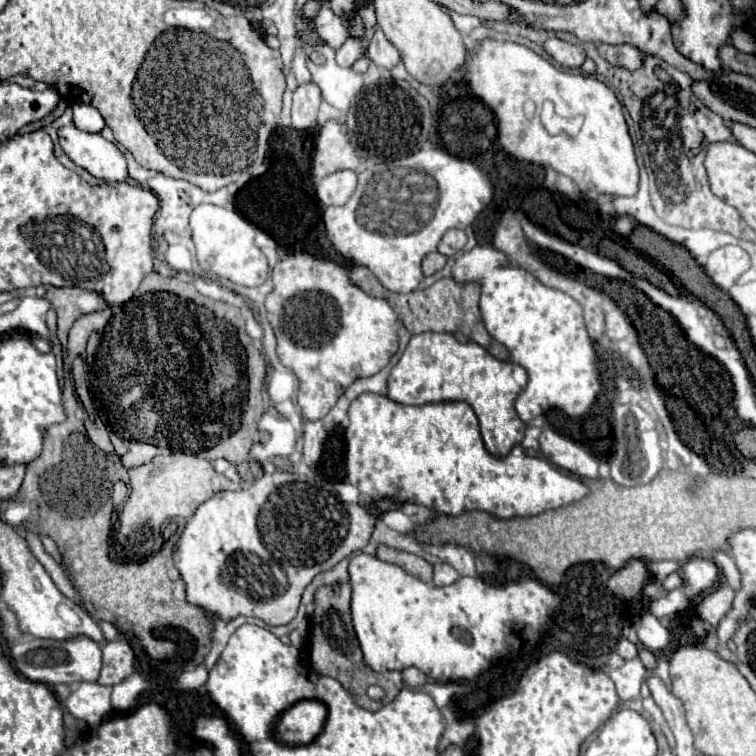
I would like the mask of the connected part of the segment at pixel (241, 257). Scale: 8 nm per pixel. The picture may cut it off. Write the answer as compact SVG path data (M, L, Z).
M200 204L190 216L192 240L196 246L196 256L206 272L214 272L240 286L260 286L268 278L268 262L262 250L254 244L256 226L240 216L236 210L226 210L214 204Z

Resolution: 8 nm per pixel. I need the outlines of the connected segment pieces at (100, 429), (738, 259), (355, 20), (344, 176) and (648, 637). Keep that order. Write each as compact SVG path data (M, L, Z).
M98 416L95 422L89 419L85 421L85 427L89 439L106 454L113 454L113 445L109 438L109 428L102 423Z
M722 246L714 250L704 264L704 270L710 280L722 290L728 290L748 268L750 258L740 246Z
M346 12L342 18L344 18L344 26L348 28L350 38L364 38L366 28L364 28L364 24L362 24L362 20L360 20L358 14L354 14L354 12Z
M338 170L316 184L316 196L326 206L340 206L350 200L356 190L356 174L352 170Z
M644 614L634 628L638 632L640 642L648 650L660 650L668 644L668 630L652 614Z

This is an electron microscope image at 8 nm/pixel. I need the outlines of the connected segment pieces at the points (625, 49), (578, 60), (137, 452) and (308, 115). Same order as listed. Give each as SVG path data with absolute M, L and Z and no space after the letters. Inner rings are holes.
M604 44L602 48L604 52L604 58L612 64L612 66L624 66L628 70L634 70L642 64L642 58L644 54L638 52L638 48L630 48L628 44L622 44L622 46L612 46L612 44Z
M548 38L544 42L544 50L562 66L566 68L580 68L586 60L586 52L582 46L574 46L560 38Z
M127 441L128 452L121 456L121 462L124 462L124 466L132 468L132 466L138 466L138 464L144 464L148 460L152 460L152 446L149 443L142 443L136 441Z
M316 82L300 84L294 90L294 104L292 104L292 126L296 130L308 130L316 126L316 114L322 102L322 92Z

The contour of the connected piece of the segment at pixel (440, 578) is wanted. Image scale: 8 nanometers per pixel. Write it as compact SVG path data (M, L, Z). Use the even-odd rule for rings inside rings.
M434 564L434 584L436 586L448 586L454 584L460 578L460 574L450 564Z

